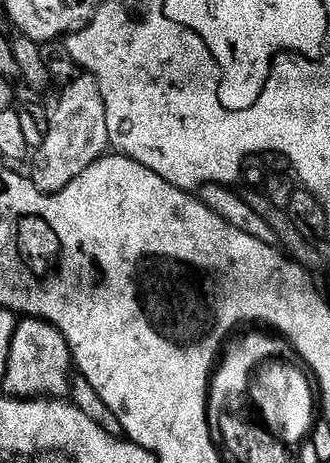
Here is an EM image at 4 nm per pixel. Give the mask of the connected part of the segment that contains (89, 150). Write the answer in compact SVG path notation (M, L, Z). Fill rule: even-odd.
M80 73L67 84L68 87L60 95L60 104L51 112L48 121L46 141L35 148L30 182L37 191L53 195L74 177L82 177L92 163L103 159L109 150L108 126L106 125L106 105L102 101L102 93L98 89L98 81L87 73Z

